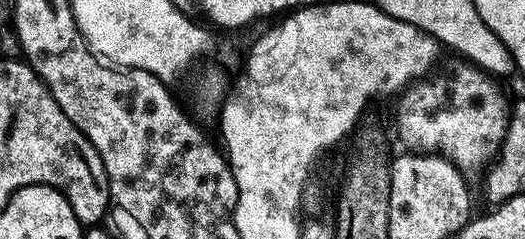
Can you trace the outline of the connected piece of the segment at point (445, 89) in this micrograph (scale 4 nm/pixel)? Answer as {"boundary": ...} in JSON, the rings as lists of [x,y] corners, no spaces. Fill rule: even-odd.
{"boundary":[[[459,60],[448,74],[431,77],[412,81],[398,95],[399,111],[395,114],[395,122],[399,125],[400,140],[407,145],[404,147],[411,152],[434,152],[453,163],[464,176],[472,176],[471,174],[477,173],[478,170],[486,171],[502,151],[507,135],[509,101],[507,102],[502,88],[498,86],[500,83],[486,70],[463,60]]]}

